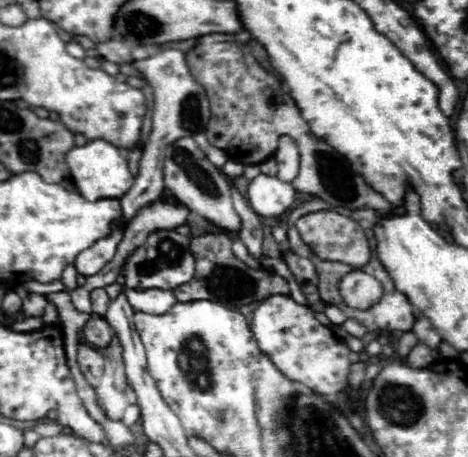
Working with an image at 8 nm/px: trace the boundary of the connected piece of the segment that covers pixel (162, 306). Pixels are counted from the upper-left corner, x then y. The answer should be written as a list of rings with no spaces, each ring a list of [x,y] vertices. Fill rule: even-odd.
[[[126,288],[128,302],[134,310],[144,310],[148,314],[164,314],[176,304],[172,290],[134,290]]]

